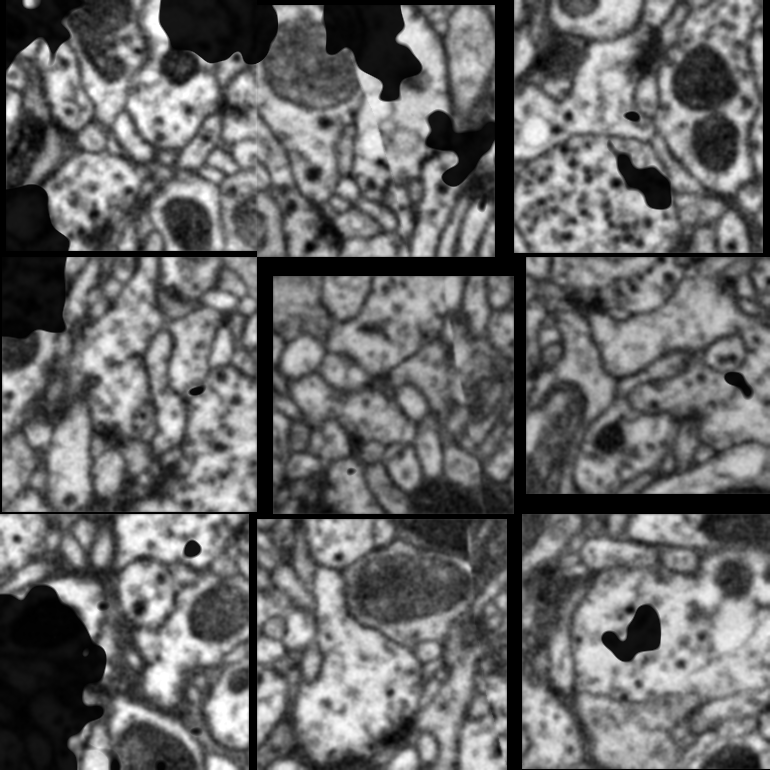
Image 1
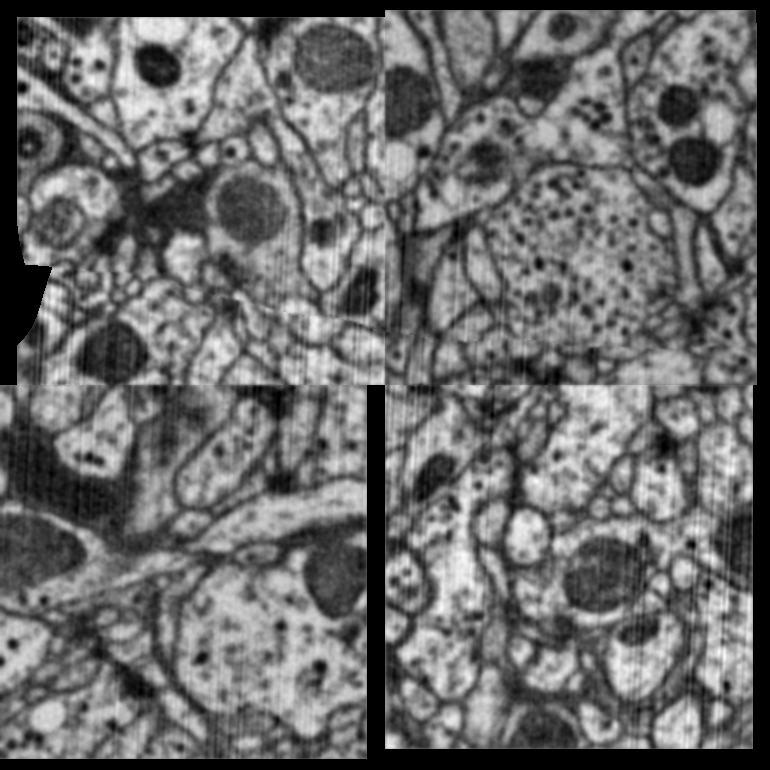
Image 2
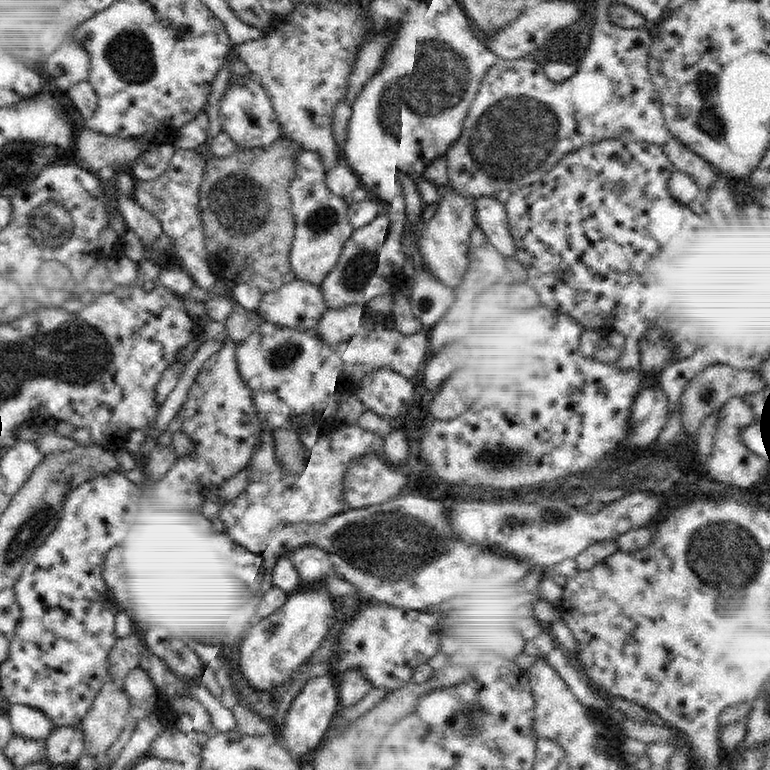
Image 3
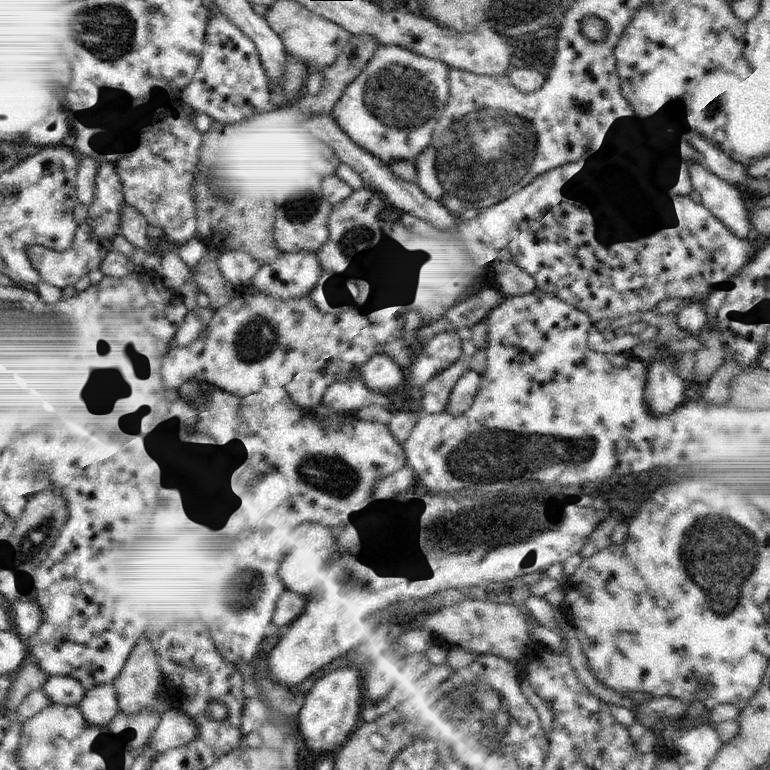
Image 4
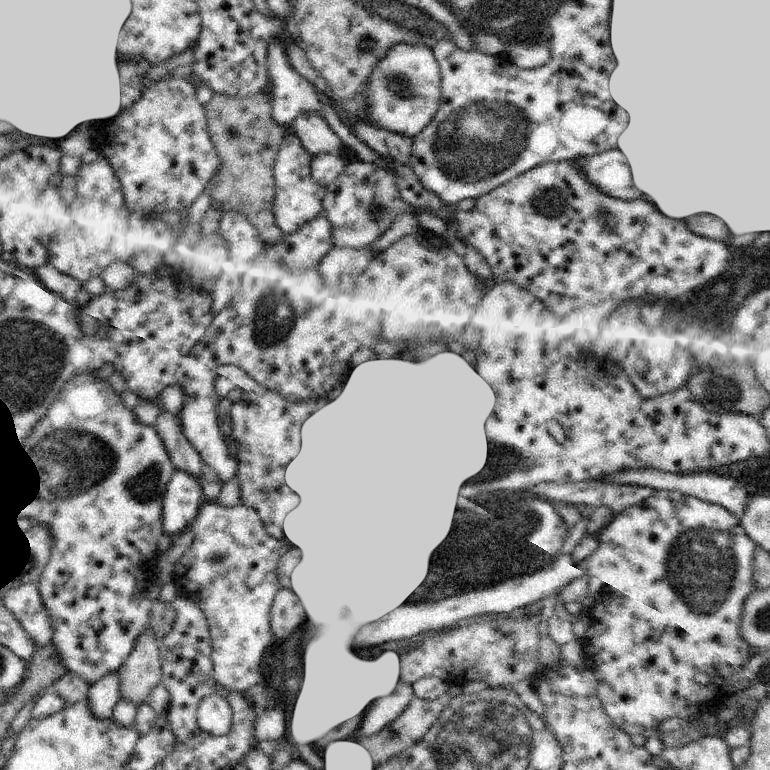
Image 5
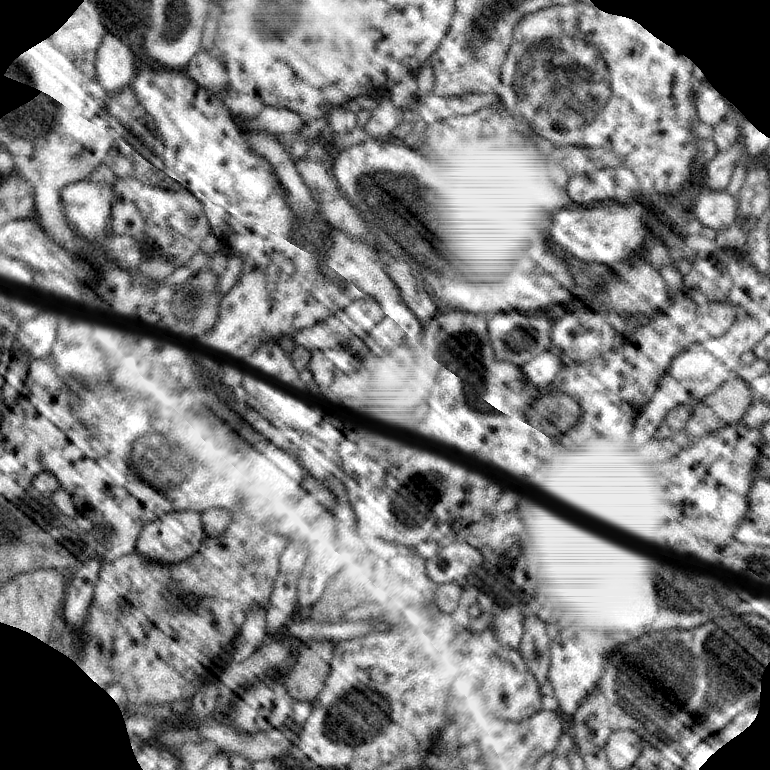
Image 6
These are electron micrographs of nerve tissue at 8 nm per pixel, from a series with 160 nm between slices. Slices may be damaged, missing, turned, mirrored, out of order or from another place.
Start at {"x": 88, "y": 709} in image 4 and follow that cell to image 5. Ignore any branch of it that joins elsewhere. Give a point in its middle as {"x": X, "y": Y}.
{"x": 102, "y": 697}

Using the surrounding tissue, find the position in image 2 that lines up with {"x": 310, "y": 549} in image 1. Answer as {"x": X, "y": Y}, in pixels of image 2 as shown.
{"x": 692, "y": 507}

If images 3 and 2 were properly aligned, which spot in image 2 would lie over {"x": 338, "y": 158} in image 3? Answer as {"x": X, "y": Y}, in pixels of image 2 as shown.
{"x": 348, "y": 156}

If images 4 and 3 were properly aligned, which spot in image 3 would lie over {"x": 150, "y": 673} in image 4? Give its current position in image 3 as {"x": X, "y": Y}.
{"x": 121, "y": 692}

